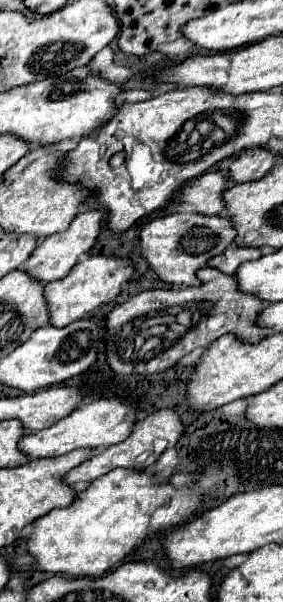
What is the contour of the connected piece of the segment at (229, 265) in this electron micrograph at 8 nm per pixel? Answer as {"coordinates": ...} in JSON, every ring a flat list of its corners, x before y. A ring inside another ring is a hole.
{"coordinates":[[232,246,230,250,224,250,222,254,210,258,210,262,206,262,206,266,212,266,228,276,232,276,236,272,236,268,246,262,246,260,256,260,260,258,260,250,258,248,252,248,252,246]]}

